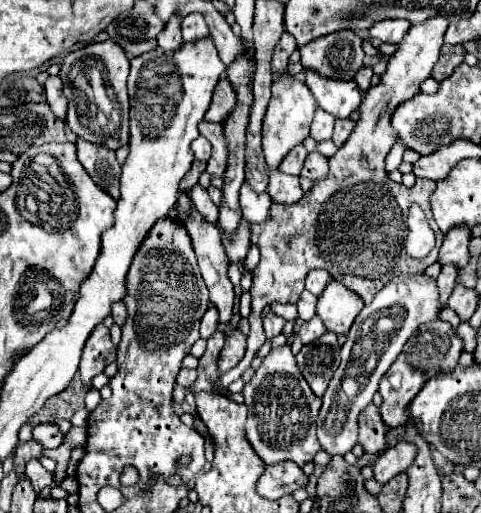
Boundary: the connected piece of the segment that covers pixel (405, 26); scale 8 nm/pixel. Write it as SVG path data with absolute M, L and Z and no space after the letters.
M383 19L371 25L369 35L373 39L379 39L381 43L399 43L407 35L409 27L411 23L407 19Z

